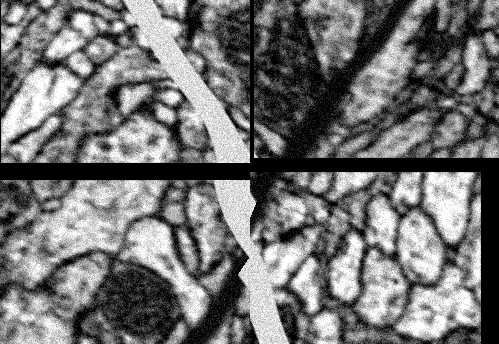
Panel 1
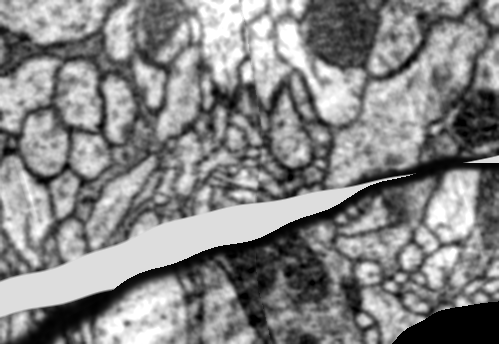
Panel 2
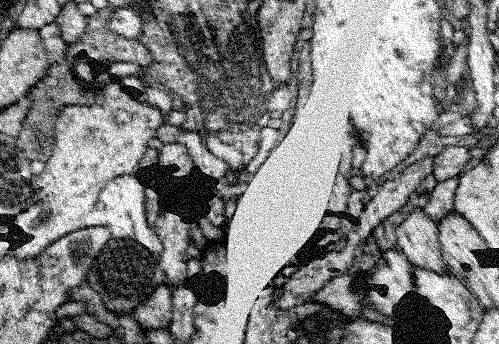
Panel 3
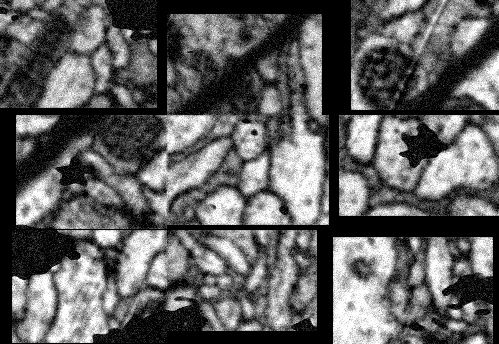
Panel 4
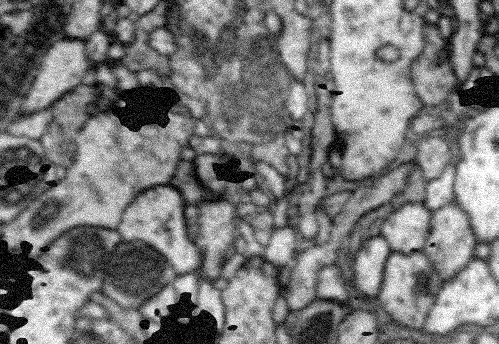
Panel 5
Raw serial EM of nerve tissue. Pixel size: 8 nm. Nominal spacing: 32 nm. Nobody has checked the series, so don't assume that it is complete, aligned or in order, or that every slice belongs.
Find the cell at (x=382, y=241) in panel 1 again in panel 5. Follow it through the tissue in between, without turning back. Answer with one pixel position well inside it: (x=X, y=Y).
(x=406, y=229)

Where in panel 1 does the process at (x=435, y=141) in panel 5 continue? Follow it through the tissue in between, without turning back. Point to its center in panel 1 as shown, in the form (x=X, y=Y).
(x=451, y=128)

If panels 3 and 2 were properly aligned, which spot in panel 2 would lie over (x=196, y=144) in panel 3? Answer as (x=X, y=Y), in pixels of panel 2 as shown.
(x=275, y=171)

